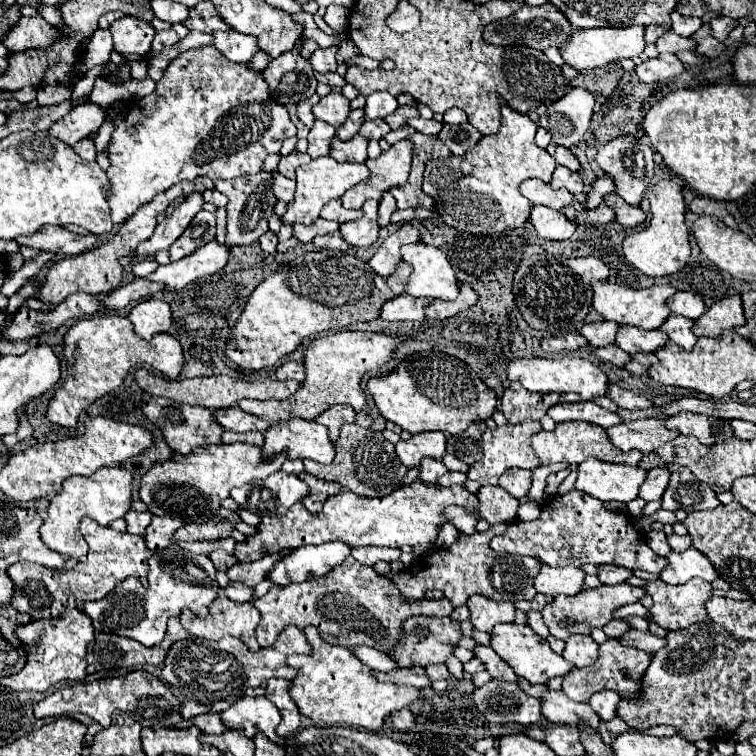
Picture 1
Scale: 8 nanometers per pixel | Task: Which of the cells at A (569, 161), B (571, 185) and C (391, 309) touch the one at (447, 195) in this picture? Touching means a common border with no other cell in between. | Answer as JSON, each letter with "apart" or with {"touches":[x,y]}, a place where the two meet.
{"A":{"touches":[551,156]},"B":{"touches":[553,173]},"C":"apart"}

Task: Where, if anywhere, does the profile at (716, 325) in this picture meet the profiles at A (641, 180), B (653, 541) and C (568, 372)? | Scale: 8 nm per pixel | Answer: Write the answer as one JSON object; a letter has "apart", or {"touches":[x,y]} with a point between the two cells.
{"A":"apart","B":"apart","C":"apart"}

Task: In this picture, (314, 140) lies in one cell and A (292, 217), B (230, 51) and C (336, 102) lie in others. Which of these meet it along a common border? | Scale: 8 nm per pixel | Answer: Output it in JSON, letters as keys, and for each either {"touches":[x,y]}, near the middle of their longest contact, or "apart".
{"A":{"touches":[321,156]},"B":"apart","C":{"touches":[326,122]}}

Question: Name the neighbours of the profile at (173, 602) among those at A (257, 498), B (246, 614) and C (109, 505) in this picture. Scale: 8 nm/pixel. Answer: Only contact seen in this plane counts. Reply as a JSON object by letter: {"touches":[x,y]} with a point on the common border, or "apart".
{"A":"apart","B":{"touches":[210,605]},"C":"apart"}

